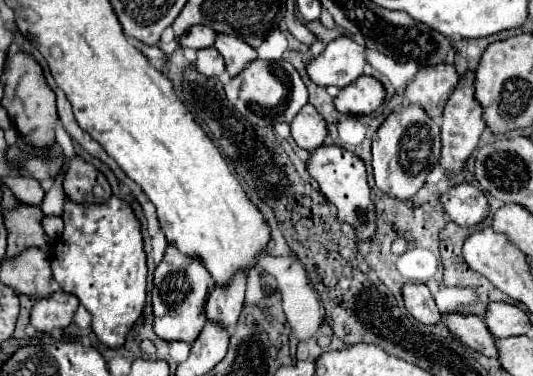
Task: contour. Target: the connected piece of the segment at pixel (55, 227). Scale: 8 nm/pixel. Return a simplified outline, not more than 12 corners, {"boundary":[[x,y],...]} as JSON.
{"boundary":[[44,216],[42,226],[50,238],[62,234],[60,216]]}

